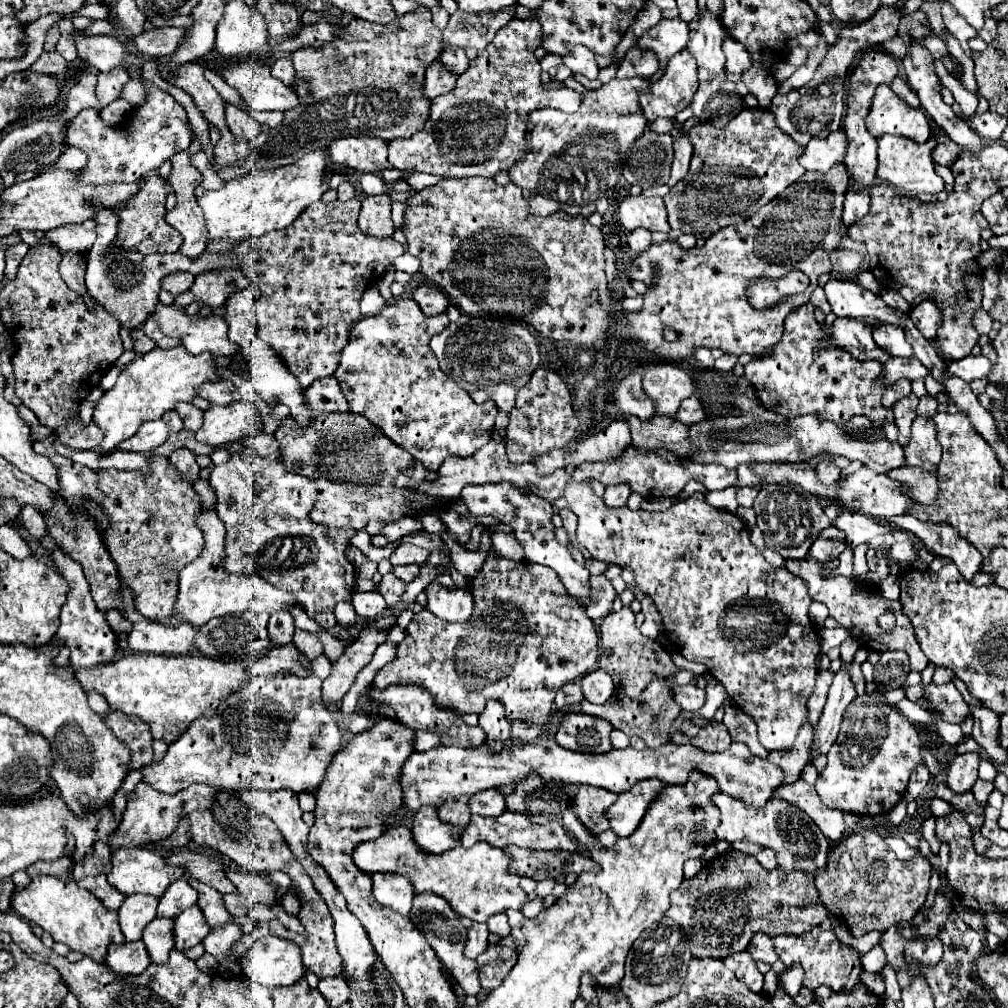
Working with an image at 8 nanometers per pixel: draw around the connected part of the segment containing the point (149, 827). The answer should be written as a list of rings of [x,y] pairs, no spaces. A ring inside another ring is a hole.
[[[139,782],[135,790],[127,798],[127,808],[123,812],[121,826],[117,832],[109,838],[109,846],[113,848],[135,848],[147,842],[157,842],[161,838],[167,838],[179,824],[183,816],[187,816],[193,810],[207,810],[213,802],[213,788],[207,784],[191,784],[189,788],[167,796],[163,792],[157,792],[147,782]]]

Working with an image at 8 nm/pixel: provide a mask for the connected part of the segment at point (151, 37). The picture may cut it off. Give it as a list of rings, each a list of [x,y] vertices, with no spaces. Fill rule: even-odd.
[[[155,28],[153,32],[145,32],[137,36],[135,48],[151,60],[159,60],[175,52],[177,44],[181,44],[181,28]]]

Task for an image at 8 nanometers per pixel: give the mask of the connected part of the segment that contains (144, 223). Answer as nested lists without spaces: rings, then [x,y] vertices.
[[[149,172],[149,176],[143,178],[143,186],[137,194],[137,198],[131,198],[127,208],[117,210],[119,216],[119,234],[117,234],[117,246],[155,254],[155,252],[177,252],[181,246],[181,234],[165,222],[165,196],[171,192],[171,186],[163,182],[159,172]]]

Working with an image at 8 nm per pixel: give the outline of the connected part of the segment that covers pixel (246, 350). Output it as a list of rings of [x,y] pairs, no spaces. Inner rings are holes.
[[[249,284],[247,288],[235,292],[227,302],[225,302],[225,322],[229,324],[229,340],[235,340],[235,344],[239,344],[241,352],[247,356],[253,372],[251,372],[251,384],[255,388],[255,392],[261,396],[261,400],[269,402],[273,398],[277,398],[281,404],[287,404],[291,408],[291,418],[295,418],[301,426],[307,426],[311,422],[311,412],[305,408],[303,404],[303,390],[297,384],[297,378],[291,376],[285,368],[285,364],[279,360],[279,356],[267,348],[267,344],[263,340],[259,340],[257,336],[257,318],[255,318],[255,302],[257,296],[261,292],[257,290],[255,284]]]

